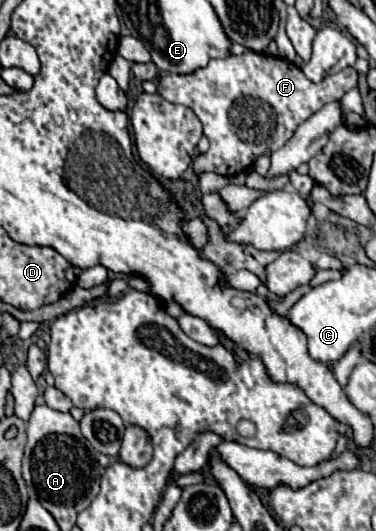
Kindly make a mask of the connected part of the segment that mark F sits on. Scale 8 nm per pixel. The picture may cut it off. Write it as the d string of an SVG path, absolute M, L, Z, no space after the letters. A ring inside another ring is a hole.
M244 51L242 55L210 61L206 69L196 69L194 73L168 73L160 77L158 91L170 103L190 107L204 125L210 149L196 155L192 163L194 171L198 175L212 171L224 177L234 177L236 173L250 169L260 155L278 151L302 121L322 105L340 99L356 87L356 83L358 73L352 67L346 67L320 83L312 83L300 67L282 57Z

